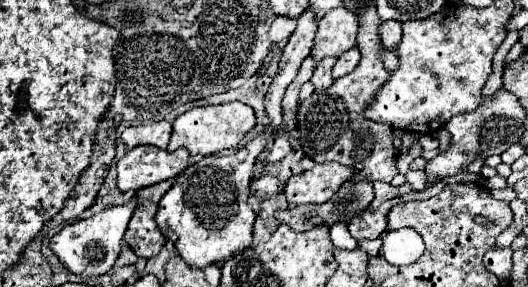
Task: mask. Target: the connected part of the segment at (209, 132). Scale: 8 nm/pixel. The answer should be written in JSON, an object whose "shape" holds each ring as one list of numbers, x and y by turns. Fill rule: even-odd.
{"shape":[[229,102,229,104,221,104,221,106,199,106,199,108,193,108,193,110,181,114,179,118,175,118,173,134,171,134,167,150,175,152,177,148,183,146,189,150,189,154,209,156,209,154,215,154,225,148,235,148,253,126,255,126,255,114,253,114,251,106,247,106,243,102]]}

